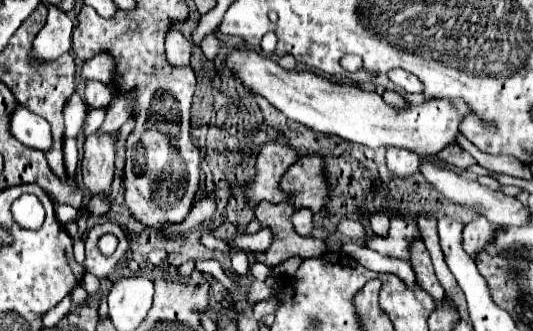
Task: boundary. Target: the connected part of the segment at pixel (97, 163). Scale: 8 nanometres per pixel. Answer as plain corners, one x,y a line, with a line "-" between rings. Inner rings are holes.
94,133
86,139
82,159
82,181
92,195
108,195
114,179
114,157
116,151
110,133
106,133
104,137

